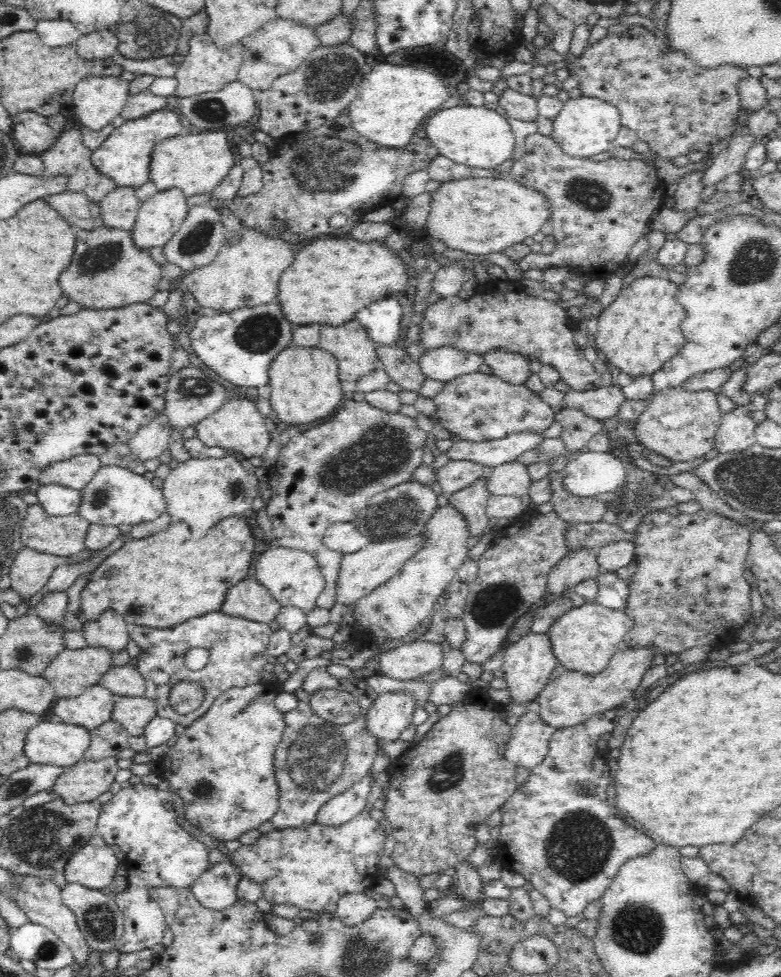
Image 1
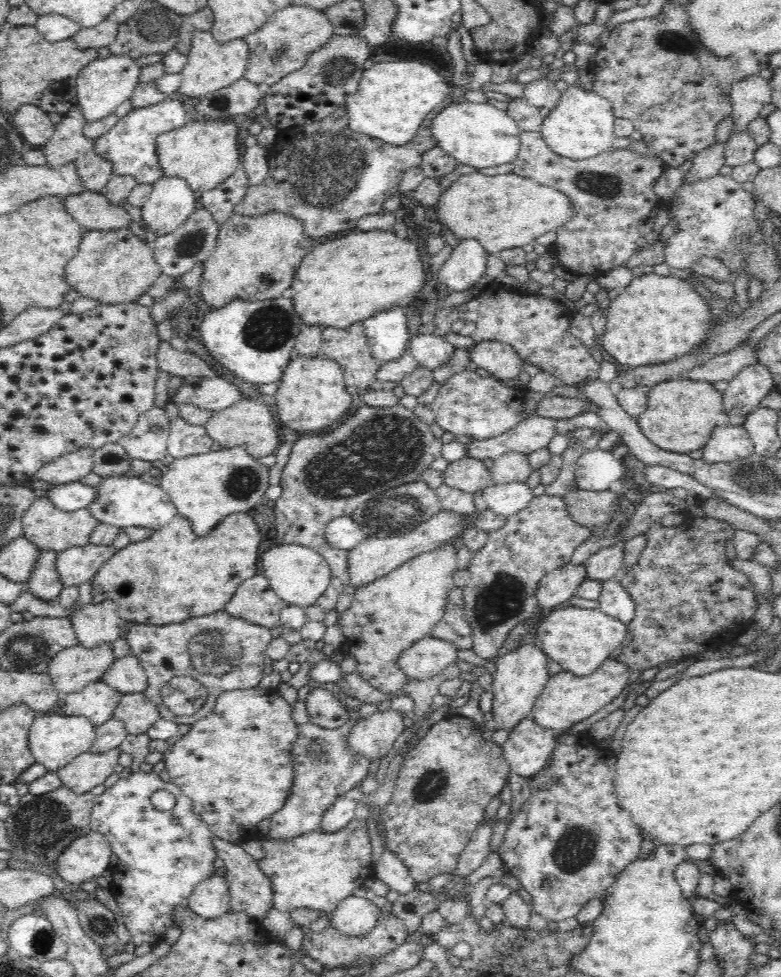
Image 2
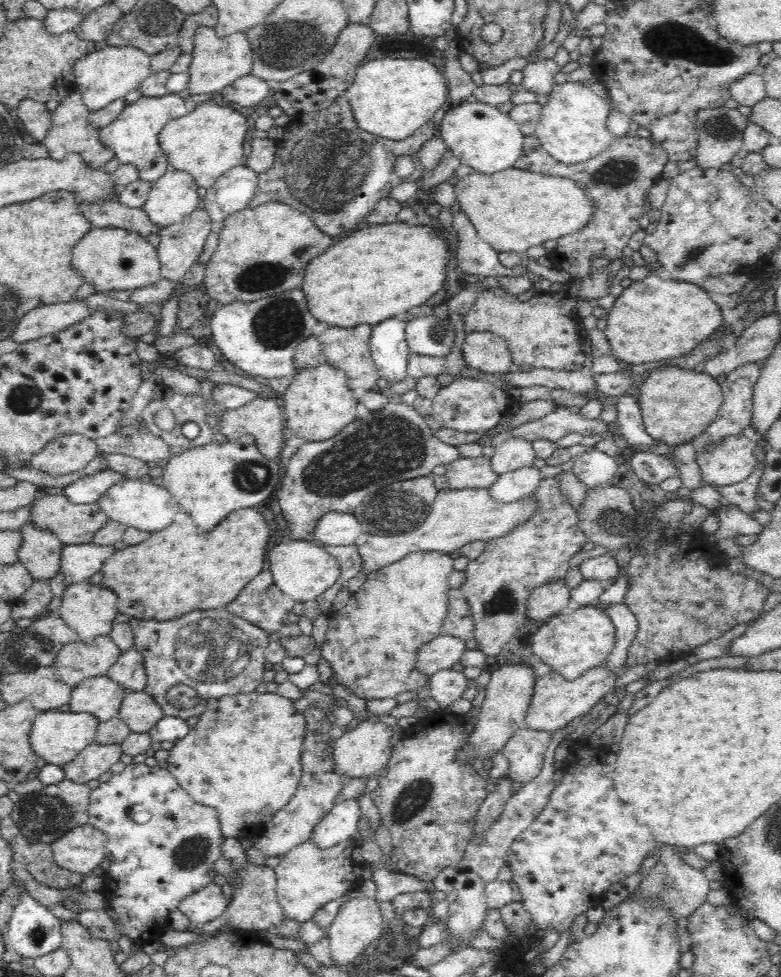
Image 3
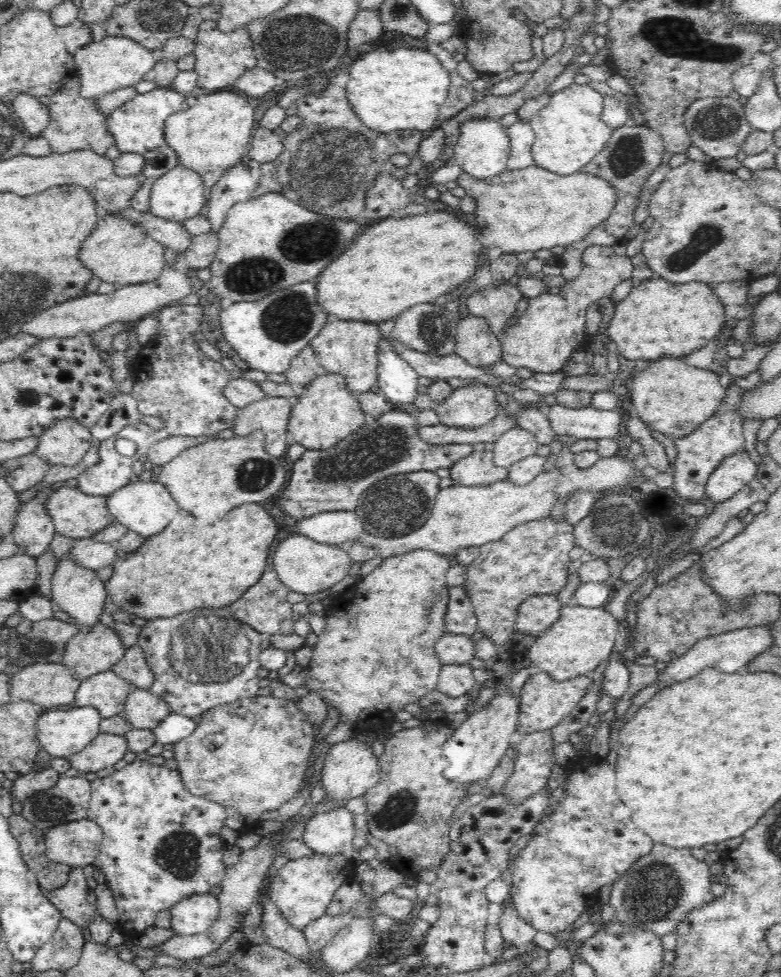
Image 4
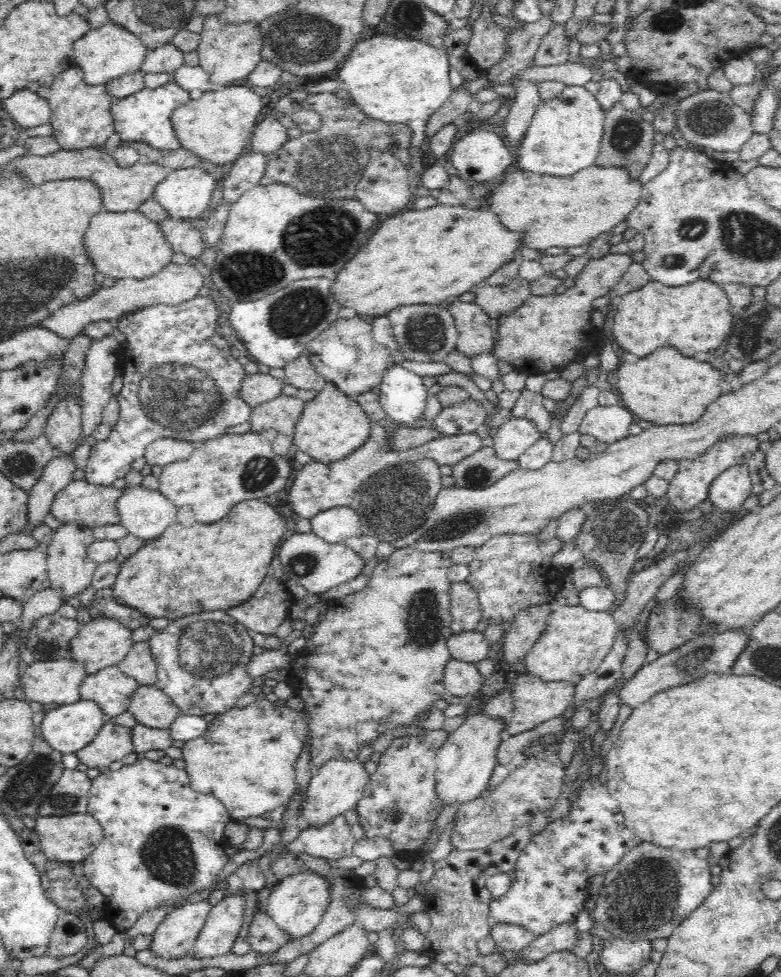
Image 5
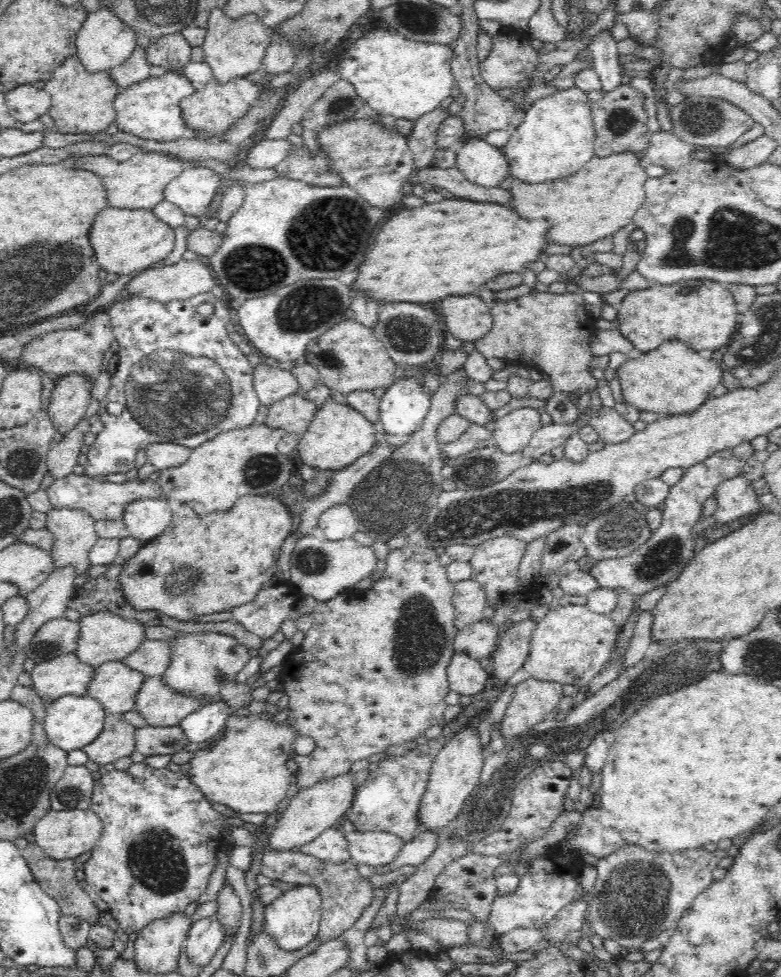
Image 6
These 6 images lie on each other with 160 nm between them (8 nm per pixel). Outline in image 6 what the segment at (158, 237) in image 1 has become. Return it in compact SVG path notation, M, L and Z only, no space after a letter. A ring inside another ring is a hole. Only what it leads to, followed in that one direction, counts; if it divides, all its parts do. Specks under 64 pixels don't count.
M188 168L166 186L165 201L189 216L203 219L221 186L221 177L214 170Z

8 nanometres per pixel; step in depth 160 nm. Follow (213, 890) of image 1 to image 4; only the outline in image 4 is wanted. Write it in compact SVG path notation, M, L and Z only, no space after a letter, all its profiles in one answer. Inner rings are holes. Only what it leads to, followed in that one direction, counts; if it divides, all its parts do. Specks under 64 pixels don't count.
M206 894L192 895L171 908L172 921L169 928L178 936L194 936L205 933L218 920L219 902Z

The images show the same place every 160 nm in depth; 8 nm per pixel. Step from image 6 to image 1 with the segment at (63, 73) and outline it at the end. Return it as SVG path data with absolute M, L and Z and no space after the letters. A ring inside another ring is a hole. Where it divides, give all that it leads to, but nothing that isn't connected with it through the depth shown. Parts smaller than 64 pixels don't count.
M78 126L66 127L59 134L56 142L48 150L40 153L40 159L45 165L44 176L68 176L68 192L84 192L91 202L100 203L114 188L117 188L117 185L114 180L106 177L94 167L91 159L92 154L93 151L86 147L82 140L80 128Z

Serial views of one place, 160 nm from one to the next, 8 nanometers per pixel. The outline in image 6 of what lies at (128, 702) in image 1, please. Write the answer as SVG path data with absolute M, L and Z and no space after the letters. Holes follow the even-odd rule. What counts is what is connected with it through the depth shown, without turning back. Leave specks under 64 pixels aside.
M146 677L140 692L137 694L135 711L140 712L146 718L148 725L156 727L166 727L180 725L186 716L207 706L207 698L197 698L196 696L185 696L184 694L171 690L162 677Z

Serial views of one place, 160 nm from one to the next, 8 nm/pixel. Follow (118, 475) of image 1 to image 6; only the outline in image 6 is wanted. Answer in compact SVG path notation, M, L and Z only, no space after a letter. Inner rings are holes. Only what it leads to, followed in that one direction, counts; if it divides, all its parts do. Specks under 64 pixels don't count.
M142 498L126 506L123 521L130 537L143 541L144 544L160 536L171 523L172 510L168 499Z

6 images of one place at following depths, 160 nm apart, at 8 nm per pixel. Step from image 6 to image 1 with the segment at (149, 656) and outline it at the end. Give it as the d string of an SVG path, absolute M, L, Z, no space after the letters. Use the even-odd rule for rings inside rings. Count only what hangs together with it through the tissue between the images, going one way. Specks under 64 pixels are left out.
M134 663L126 666L113 666L102 676L99 686L110 690L118 698L144 697L147 685Z

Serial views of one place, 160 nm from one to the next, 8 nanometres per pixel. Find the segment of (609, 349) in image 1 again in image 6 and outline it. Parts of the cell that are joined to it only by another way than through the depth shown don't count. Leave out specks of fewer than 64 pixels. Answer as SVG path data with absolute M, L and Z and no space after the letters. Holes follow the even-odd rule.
M692 279L692 280L683 280L671 285L660 285L660 284L653 284L650 286L651 288L642 289L632 291L628 294L621 305L618 307L617 312L617 319L618 319L618 328L622 331L622 335L628 338L634 348L636 350L640 350L643 353L647 353L649 350L656 349L658 346L661 345L661 342L678 339L679 341L686 342L686 344L690 344L694 350L706 350L706 348L710 348L710 350L716 351L718 348L722 348L722 346L726 346L731 341L733 334L737 330L737 323L736 323L736 315L738 312L736 311L737 305L735 304L734 296L732 292L727 288L726 285L713 281L713 280L706 280L706 279Z

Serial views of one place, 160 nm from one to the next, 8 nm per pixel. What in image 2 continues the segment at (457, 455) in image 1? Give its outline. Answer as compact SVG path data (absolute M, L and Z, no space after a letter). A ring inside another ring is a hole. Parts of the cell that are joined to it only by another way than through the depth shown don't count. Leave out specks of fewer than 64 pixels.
M533 413L502 436L473 441L466 446L468 456L481 461L485 458L495 461L508 451L518 451L527 456L532 451L546 448L554 436L556 436L556 419Z

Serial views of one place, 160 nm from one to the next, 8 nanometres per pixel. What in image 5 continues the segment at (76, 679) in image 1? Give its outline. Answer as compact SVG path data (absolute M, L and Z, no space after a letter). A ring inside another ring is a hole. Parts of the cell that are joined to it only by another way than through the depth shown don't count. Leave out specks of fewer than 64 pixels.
M83 617L81 629L71 640L70 653L72 660L82 662L86 666L87 675L96 674L108 666L117 666L122 662L135 644L132 639L133 630L126 625L108 617Z

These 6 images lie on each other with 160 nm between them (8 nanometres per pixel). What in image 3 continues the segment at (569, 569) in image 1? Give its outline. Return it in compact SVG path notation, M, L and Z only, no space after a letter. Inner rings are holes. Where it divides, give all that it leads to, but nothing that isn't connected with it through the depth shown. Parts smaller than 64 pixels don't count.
M564 578L542 584L531 592L525 615L530 620L550 620L568 606L570 598L571 589Z

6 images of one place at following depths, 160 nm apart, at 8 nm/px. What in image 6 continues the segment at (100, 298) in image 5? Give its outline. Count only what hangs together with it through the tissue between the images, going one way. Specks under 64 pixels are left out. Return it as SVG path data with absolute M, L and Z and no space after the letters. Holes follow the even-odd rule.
M181 259L179 262L171 265L155 269L146 269L136 275L127 285L124 295L142 296L143 298L150 298L153 302L174 302L178 300L187 300L203 294L211 292L217 285L217 280L213 276L211 267L202 263L198 259L185 260Z

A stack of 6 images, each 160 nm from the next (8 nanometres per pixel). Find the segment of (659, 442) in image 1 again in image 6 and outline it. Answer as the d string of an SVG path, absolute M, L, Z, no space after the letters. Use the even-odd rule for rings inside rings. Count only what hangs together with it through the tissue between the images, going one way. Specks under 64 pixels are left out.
M678 339L667 340L661 342L658 350L652 349L647 353L643 353L639 358L627 359L617 370L619 382L621 384L623 398L630 405L638 408L639 411L650 411L658 413L661 416L689 413L702 406L703 402L707 401L712 390L720 384L720 382L729 381L727 370L723 370L720 361L704 360L696 350L692 350L690 346L686 346L686 342Z

